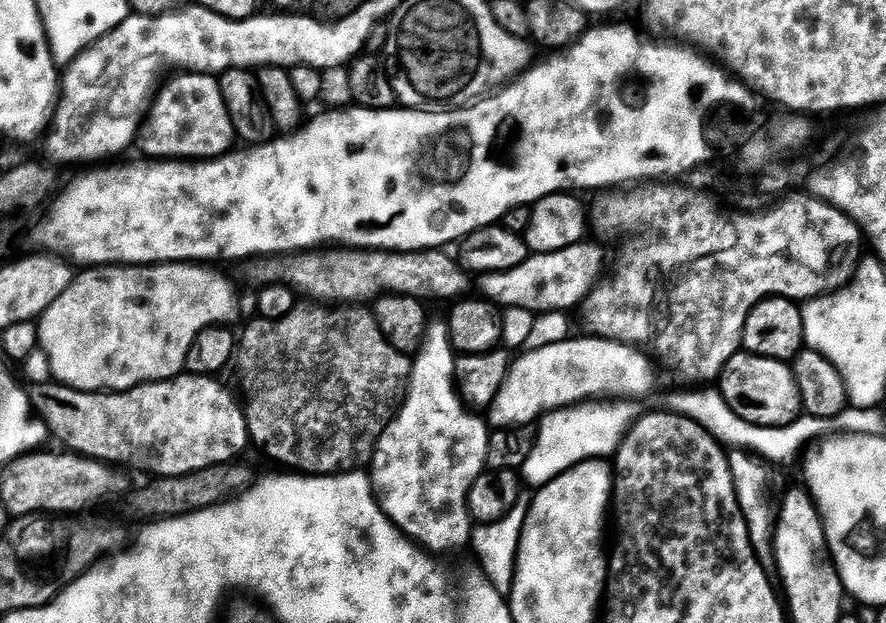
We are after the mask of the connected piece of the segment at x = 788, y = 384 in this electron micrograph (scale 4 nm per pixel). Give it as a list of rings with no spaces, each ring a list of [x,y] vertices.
[[[743,350],[724,364],[718,389],[726,405],[740,419],[762,428],[782,428],[802,416],[796,376],[785,361],[755,356]]]

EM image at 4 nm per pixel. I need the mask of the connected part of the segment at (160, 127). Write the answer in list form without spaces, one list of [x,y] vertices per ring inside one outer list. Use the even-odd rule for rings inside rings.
[[[180,74],[176,77],[178,77],[177,80],[169,79],[167,83],[165,83],[163,87],[161,87],[159,91],[157,91],[155,99],[152,101],[151,107],[148,109],[147,115],[143,117],[142,123],[139,125],[138,147],[140,146],[141,150],[144,151],[146,155],[148,155],[145,157],[179,158],[181,161],[184,162],[192,162],[195,161],[197,158],[199,158],[200,160],[215,160],[216,157],[223,156],[233,151],[234,144],[232,144],[232,140],[235,141],[237,139],[237,134],[234,130],[234,126],[230,122],[230,114],[226,110],[226,102],[224,101],[224,99],[222,98],[222,94],[220,93],[219,79],[217,79],[215,75],[195,74]]]

